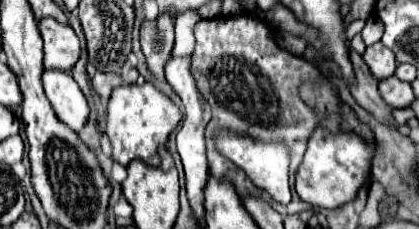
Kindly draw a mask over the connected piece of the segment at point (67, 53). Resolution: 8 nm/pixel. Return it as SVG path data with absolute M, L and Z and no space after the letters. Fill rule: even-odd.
M42 19L40 33L44 39L44 67L70 73L80 59L80 41L70 25L54 19Z

